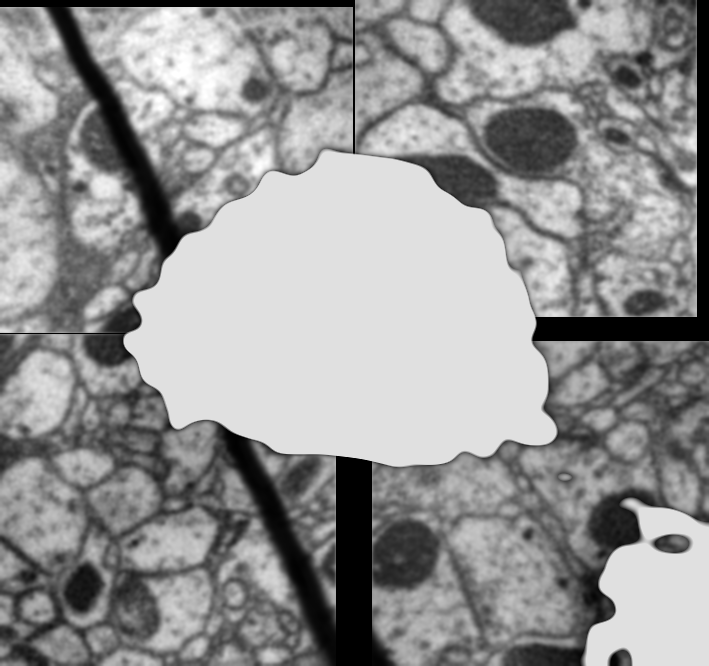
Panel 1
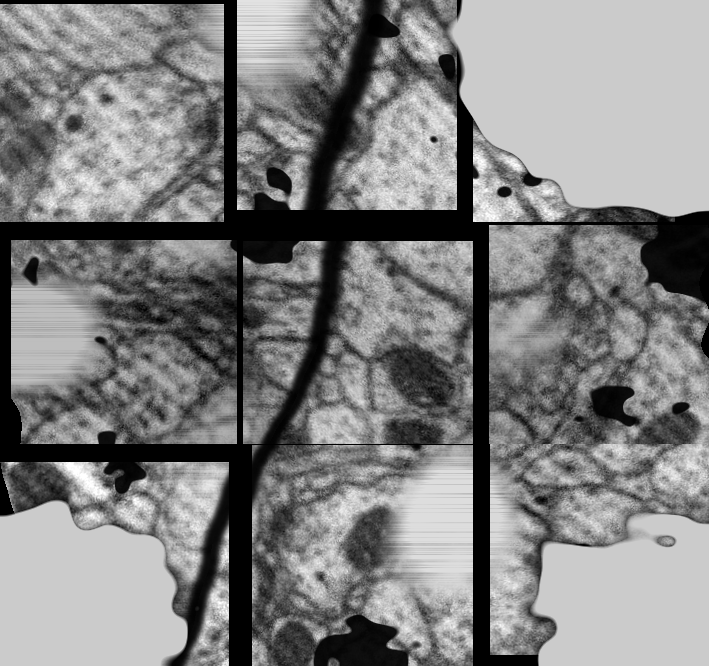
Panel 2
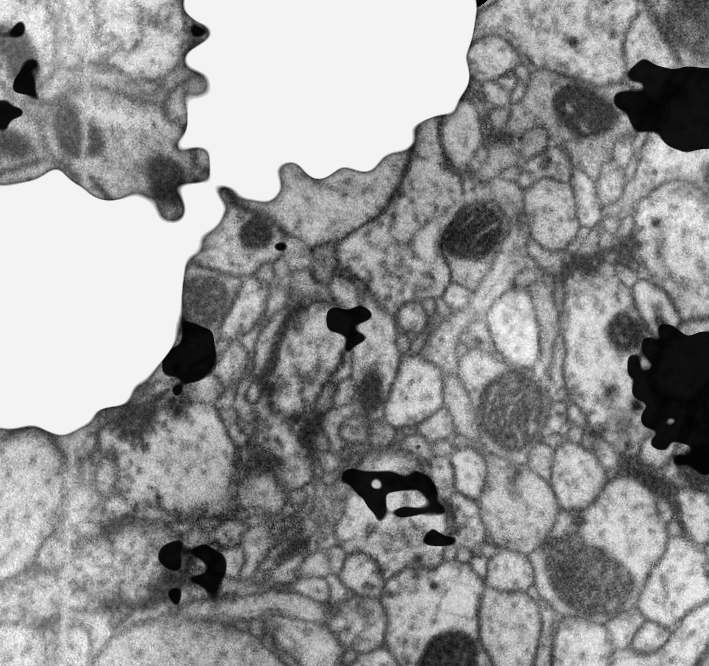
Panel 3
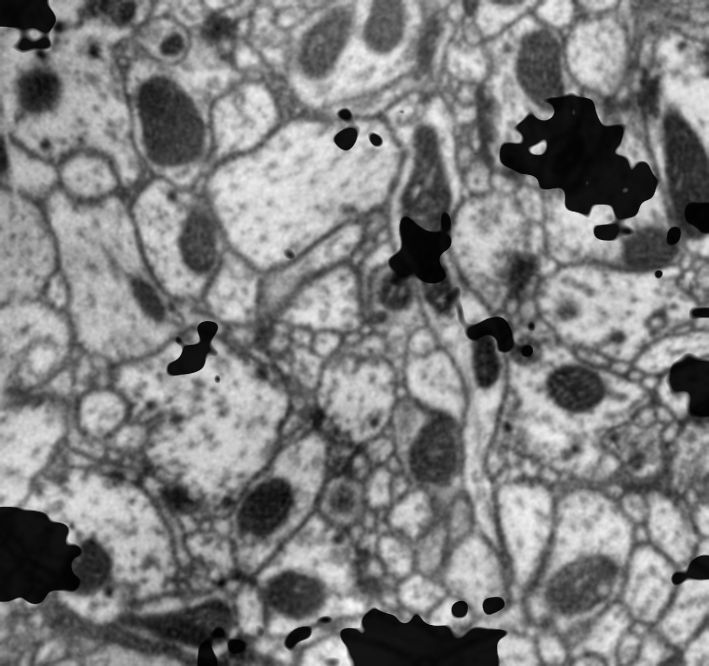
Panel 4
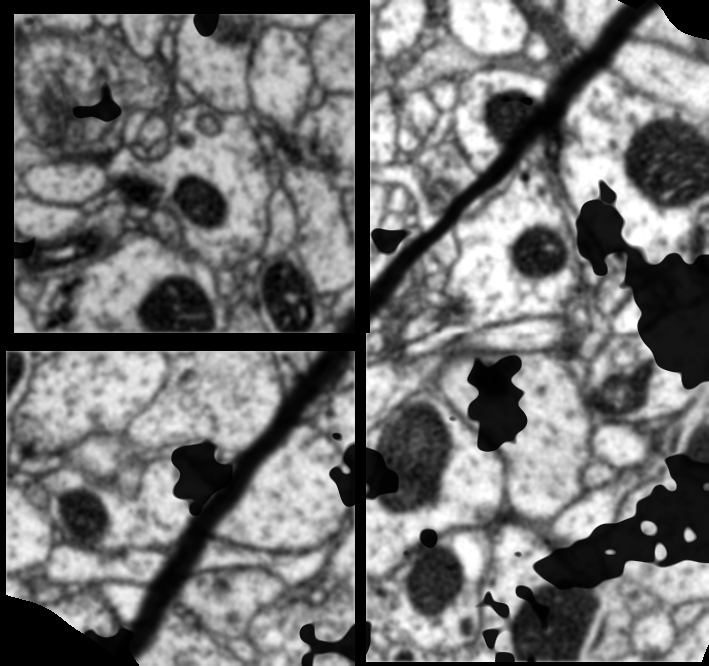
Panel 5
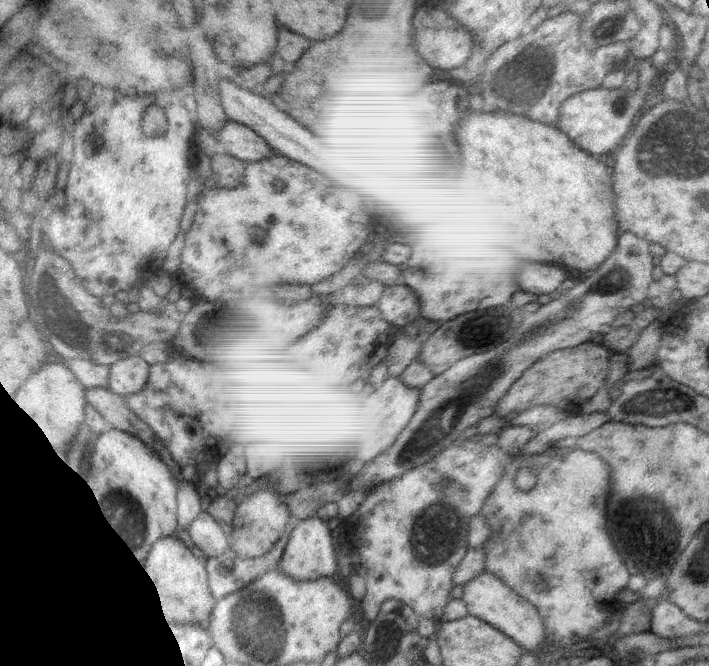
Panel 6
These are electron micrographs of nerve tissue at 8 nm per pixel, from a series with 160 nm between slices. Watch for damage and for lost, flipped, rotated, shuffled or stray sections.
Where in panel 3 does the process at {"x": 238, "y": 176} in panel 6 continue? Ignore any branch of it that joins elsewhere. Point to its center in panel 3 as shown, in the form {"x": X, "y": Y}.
{"x": 234, "y": 364}

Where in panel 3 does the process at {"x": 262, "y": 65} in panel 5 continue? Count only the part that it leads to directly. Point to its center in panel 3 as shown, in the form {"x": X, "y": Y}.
{"x": 578, "y": 478}

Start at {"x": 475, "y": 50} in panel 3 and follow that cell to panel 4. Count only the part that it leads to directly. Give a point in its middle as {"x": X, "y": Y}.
{"x": 474, "y": 65}

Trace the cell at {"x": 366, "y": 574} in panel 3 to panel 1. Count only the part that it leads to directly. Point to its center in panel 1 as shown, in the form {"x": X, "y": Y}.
{"x": 105, "y": 302}

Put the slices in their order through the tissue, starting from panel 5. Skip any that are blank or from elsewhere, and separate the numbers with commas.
5, 1, 4, 6, 2, 3

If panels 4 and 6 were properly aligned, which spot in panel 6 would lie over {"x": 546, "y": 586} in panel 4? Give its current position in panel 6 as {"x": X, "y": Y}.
{"x": 267, "y": 609}

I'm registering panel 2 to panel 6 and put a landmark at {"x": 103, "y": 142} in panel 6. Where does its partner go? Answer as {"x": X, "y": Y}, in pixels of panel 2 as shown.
{"x": 78, "y": 118}

